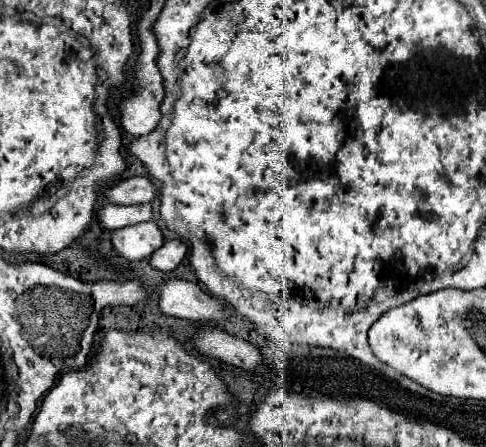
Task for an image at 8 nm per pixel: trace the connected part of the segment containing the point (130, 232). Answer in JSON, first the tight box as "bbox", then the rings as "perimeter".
{"bbox":[113,222,165,260],"perimeter":[[[141,222],[113,232],[113,248],[127,260],[147,260],[165,242],[155,222]]]}

